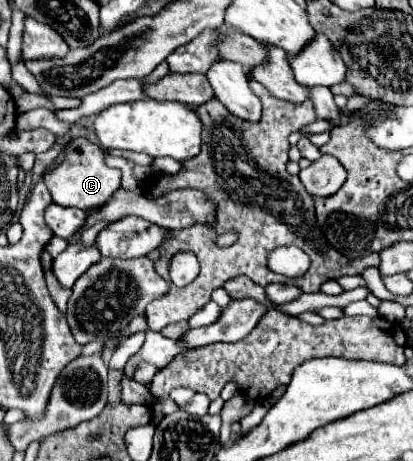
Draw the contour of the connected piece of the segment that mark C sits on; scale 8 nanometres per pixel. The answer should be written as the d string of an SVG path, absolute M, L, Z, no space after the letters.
M75 138L67 142L63 164L43 176L53 202L65 208L81 208L85 212L99 210L103 204L107 204L113 192L121 188L121 172L105 166L103 154L105 152L99 146L91 144L87 138Z

